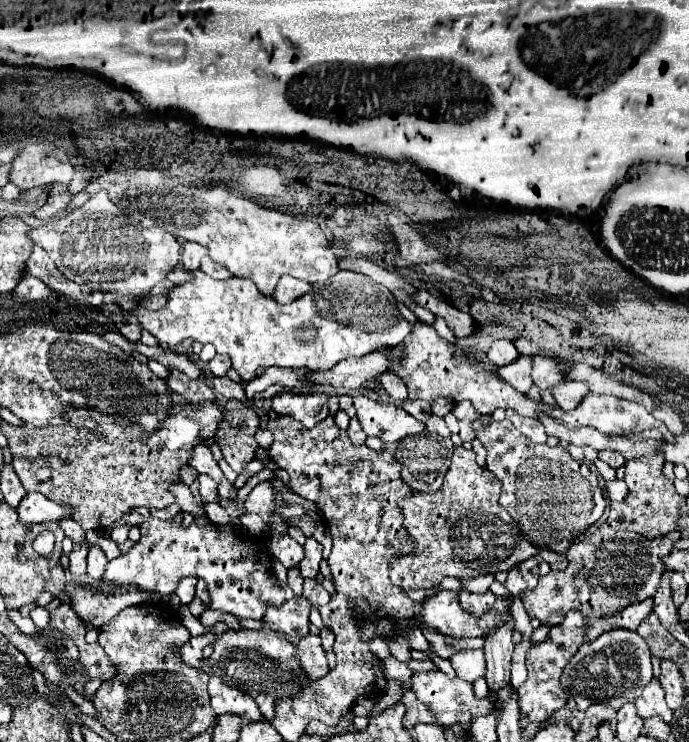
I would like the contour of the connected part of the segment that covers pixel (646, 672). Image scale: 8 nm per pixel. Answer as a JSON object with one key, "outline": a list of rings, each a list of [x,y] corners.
{"outline":[[[613,629],[599,635],[595,641],[585,643],[565,665],[567,693],[577,703],[579,711],[585,711],[595,701],[605,701],[619,709],[627,701],[635,701],[647,681],[651,681],[651,651],[643,637],[631,633],[629,629]]]}

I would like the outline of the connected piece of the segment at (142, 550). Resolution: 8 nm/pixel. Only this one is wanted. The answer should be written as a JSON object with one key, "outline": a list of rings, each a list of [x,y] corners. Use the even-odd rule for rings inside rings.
{"outline":[[[149,517],[143,525],[141,525],[141,539],[137,545],[133,545],[125,555],[111,559],[105,567],[105,581],[109,581],[109,585],[105,587],[107,593],[125,593],[125,591],[135,591],[135,589],[143,589],[143,591],[159,591],[165,595],[173,595],[179,579],[183,575],[195,575],[199,579],[205,579],[209,593],[211,593],[211,603],[219,603],[219,607],[213,607],[217,611],[223,613],[231,613],[235,617],[249,617],[249,619],[261,619],[265,613],[265,605],[281,605],[285,601],[285,593],[281,591],[281,587],[275,583],[275,573],[271,569],[271,553],[267,551],[267,541],[265,537],[241,537],[235,533],[219,533],[213,523],[207,523],[205,527],[199,525],[189,525],[183,527],[181,523],[173,525],[171,521],[161,521],[161,519],[153,519]]]}

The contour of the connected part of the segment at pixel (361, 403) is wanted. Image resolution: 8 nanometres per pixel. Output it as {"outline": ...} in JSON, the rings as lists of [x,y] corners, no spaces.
{"outline":[[[365,395],[353,397],[353,405],[357,409],[357,419],[361,421],[361,427],[369,437],[373,435],[383,441],[401,441],[407,435],[425,431],[425,425],[401,407],[381,403]]]}

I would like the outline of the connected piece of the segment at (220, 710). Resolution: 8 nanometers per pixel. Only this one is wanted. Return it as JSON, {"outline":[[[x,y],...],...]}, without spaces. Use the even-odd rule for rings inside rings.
{"outline":[[[209,675],[209,697],[211,697],[211,707],[215,709],[217,715],[233,713],[241,715],[249,721],[263,721],[263,715],[257,707],[257,703],[243,691],[223,683],[217,675]]]}

